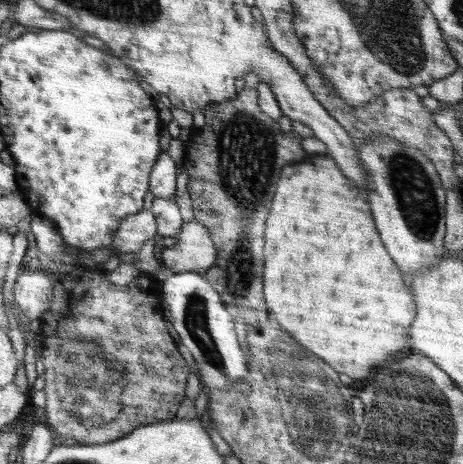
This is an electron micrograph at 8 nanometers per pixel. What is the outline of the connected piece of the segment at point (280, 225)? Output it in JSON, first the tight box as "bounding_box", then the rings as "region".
{"bounding_box":[264,154,416,379],"region":[[[327,154],[314,157],[313,163],[290,163],[282,168],[264,245],[264,299],[270,313],[302,347],[352,379],[366,377],[372,367],[402,351],[408,325],[416,317],[412,293],[378,237],[366,197],[367,192],[356,189]]]}

